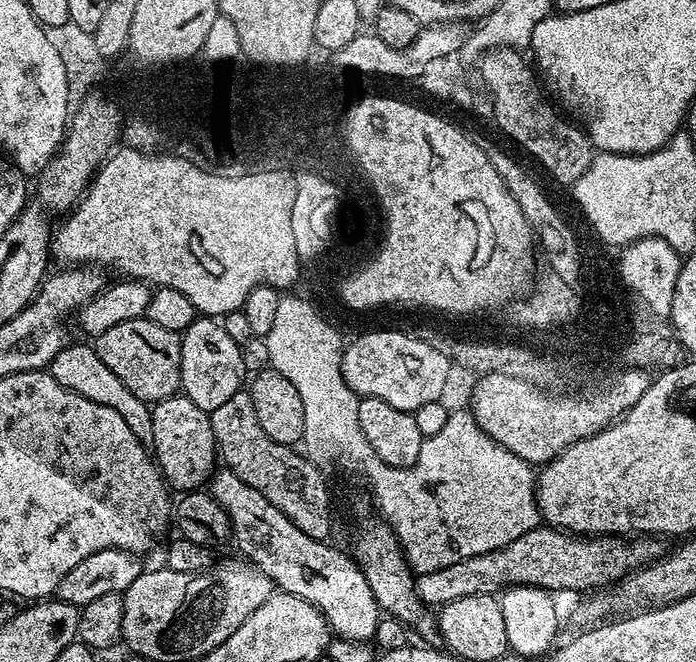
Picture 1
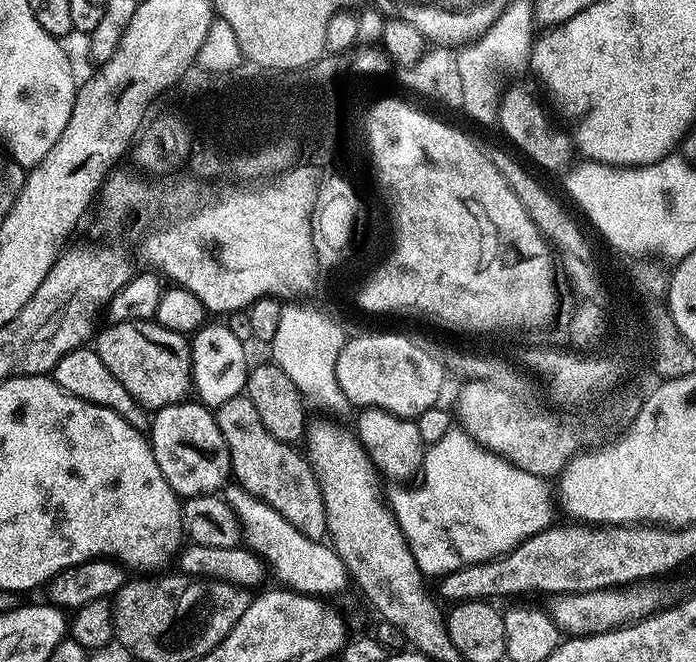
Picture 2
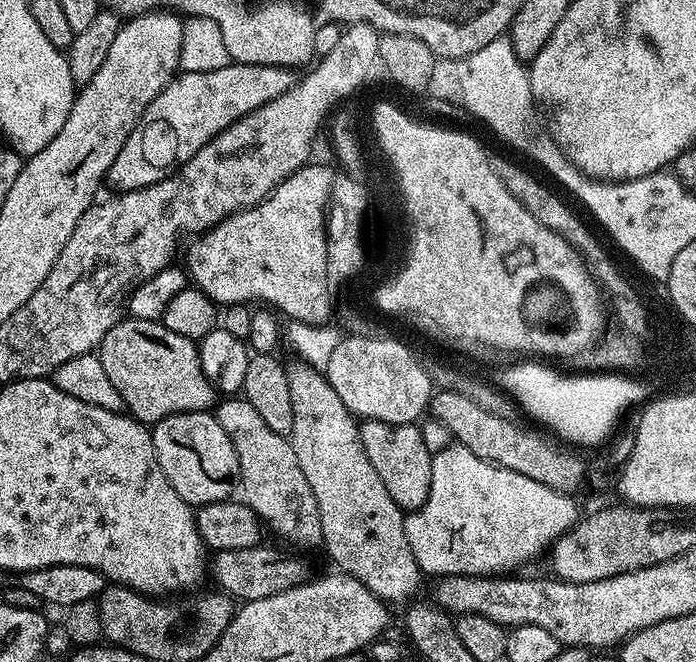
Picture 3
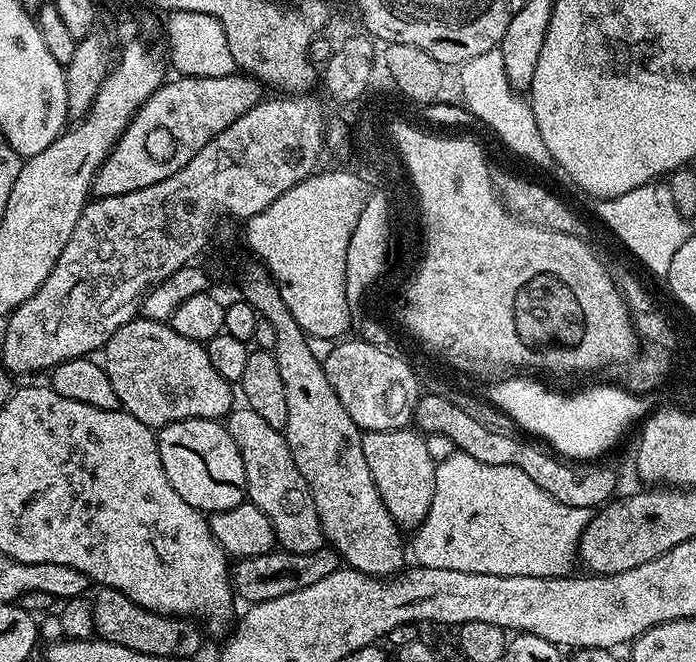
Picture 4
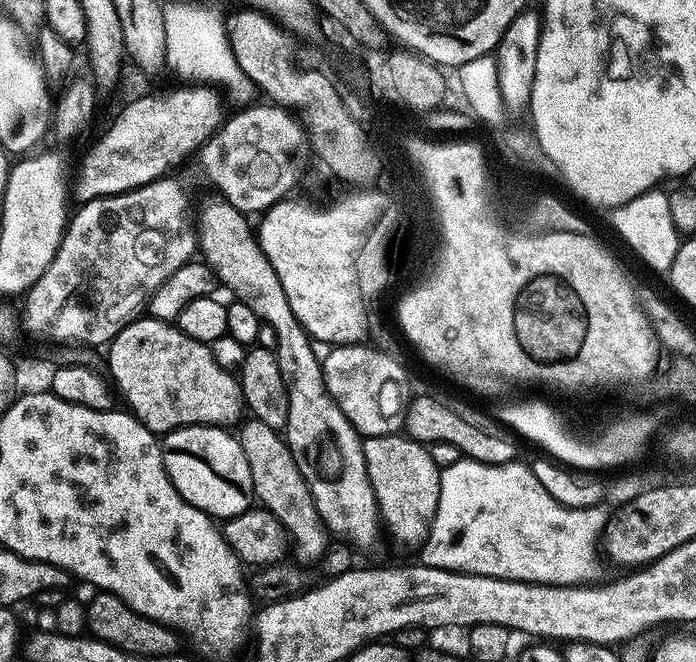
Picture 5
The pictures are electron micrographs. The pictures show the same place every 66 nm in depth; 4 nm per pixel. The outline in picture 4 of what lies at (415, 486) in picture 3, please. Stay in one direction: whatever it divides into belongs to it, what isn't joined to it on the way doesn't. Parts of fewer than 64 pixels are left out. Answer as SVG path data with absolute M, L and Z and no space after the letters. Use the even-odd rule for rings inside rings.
M407 427L364 432L360 441L366 466L370 466L374 486L378 488L386 510L401 529L415 529L426 518L426 514L430 514L436 485L437 461L432 460L426 451L425 437L419 431Z

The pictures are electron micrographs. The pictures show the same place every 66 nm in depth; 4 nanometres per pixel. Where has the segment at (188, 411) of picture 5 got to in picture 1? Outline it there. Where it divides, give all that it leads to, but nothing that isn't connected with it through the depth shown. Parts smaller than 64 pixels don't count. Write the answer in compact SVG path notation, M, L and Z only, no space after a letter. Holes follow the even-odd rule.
M148 319L118 322L118 326L110 326L106 334L95 337L94 347L98 358L126 382L126 387L138 394L138 398L155 402L177 395L180 387L180 363L182 350L180 336L170 330L162 330L162 326L154 326Z

